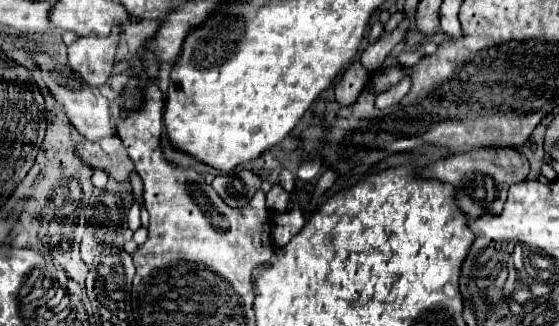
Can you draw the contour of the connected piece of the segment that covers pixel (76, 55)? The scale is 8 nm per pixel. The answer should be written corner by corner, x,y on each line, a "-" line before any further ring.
118,31
110,37
80,37
68,47
68,63
72,71
88,85
102,87
112,71
114,53
118,45

